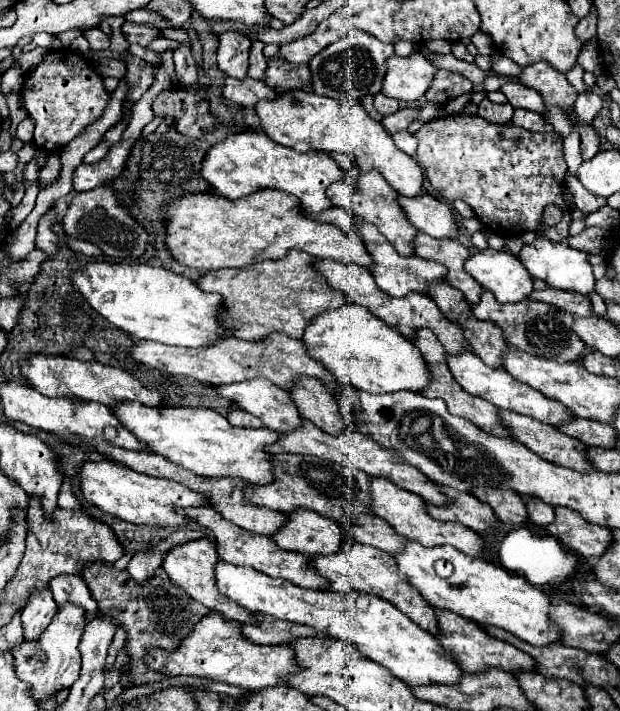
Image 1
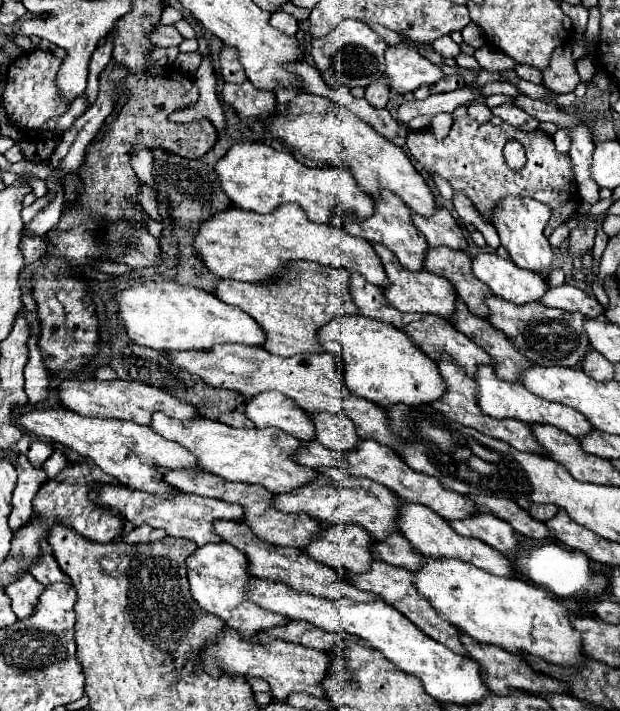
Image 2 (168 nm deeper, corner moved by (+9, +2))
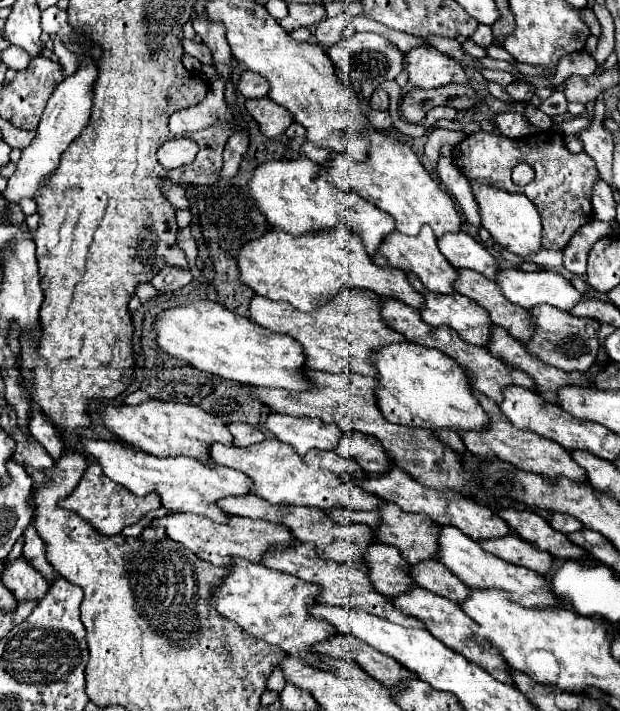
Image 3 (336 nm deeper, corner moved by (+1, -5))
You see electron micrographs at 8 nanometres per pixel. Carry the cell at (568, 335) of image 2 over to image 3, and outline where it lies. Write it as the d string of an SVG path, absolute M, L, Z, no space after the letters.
M536 305L528 313L530 313L528 321L534 325L534 335L530 341L524 343L524 347L534 357L538 357L546 365L558 367L566 373L572 373L572 371L586 373L596 363L596 355L600 349L600 345L598 345L600 323L596 319L574 317L568 311L562 311L562 309L550 307L550 305Z

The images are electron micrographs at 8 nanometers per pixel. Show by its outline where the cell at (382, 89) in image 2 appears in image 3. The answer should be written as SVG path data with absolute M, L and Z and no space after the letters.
M378 87L374 93L372 93L372 99L370 99L370 105L372 105L372 109L380 109L380 111L388 111L388 107L390 107L390 101L388 101L388 93L382 89L382 87Z

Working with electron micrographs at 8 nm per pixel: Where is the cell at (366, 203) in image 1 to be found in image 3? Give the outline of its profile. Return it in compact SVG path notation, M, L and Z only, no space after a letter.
M426 225L420 229L420 233L416 237L408 237L408 235L394 229L392 233L388 233L384 237L378 251L372 255L372 261L376 265L390 265L390 267L396 267L402 271L412 271L414 275L418 275L422 285L434 293L454 293L452 283L456 279L456 269L440 253L440 249L436 245L436 235Z

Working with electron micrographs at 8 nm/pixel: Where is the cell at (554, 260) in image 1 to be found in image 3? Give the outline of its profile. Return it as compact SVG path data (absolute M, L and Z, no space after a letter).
M470 185L470 187L474 191L474 197L480 207L482 227L486 227L490 231L490 235L504 249L516 253L522 259L530 257L532 253L542 251L542 219L540 219L536 205L526 195L506 193L506 191L494 189L494 187L474 187L474 185Z

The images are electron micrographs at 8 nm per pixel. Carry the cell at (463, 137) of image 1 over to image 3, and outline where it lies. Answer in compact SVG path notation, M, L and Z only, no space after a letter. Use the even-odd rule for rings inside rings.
M552 129L534 133L534 137L526 139L510 139L500 133L478 131L474 135L466 135L464 141L454 147L452 159L468 181L508 193L524 193L528 199L532 199L542 217L544 249L564 249L572 235L592 219L590 187L594 185L594 179L598 179L594 161L584 151L578 155L570 153L564 145L564 137L560 139L560 133ZM518 161L530 163L536 171L534 181L526 187L518 187L510 179L510 171Z

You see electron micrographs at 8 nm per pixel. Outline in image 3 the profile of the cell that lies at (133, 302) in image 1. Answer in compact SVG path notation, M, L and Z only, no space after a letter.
M194 301L192 305L164 309L154 319L152 327L156 331L156 343L164 353L182 359L200 371L242 385L282 387L290 391L308 389L308 381L300 373L304 355L292 337L272 333L252 319L238 317L216 301Z

